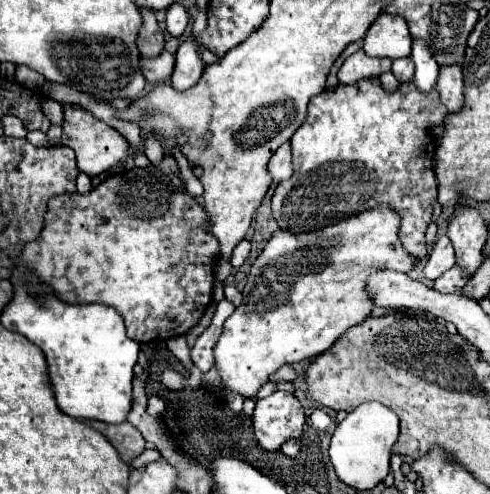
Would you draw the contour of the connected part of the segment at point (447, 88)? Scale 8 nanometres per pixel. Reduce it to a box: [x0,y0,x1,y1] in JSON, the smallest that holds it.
[436,64,464,114]

